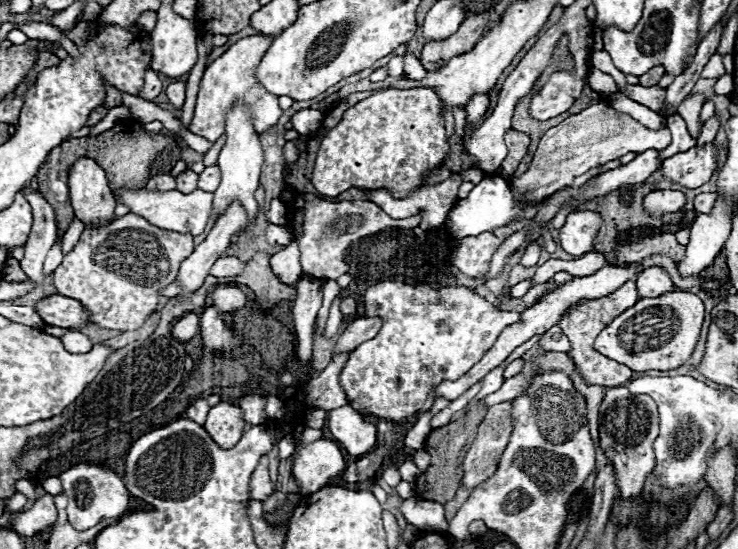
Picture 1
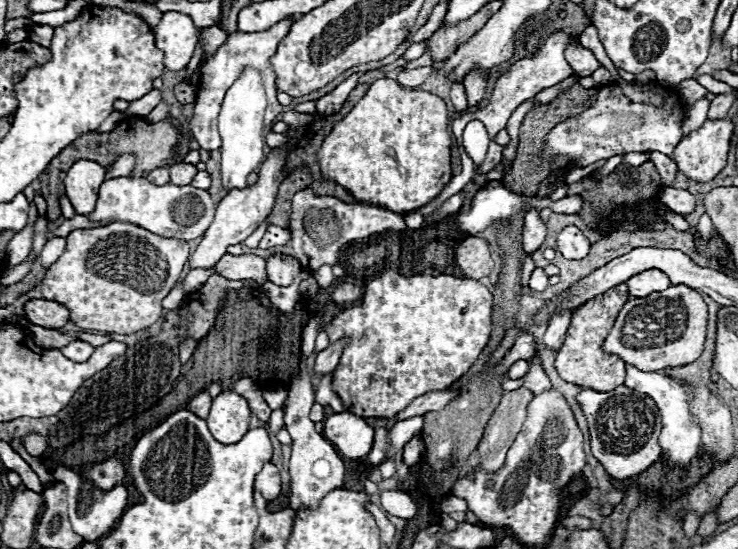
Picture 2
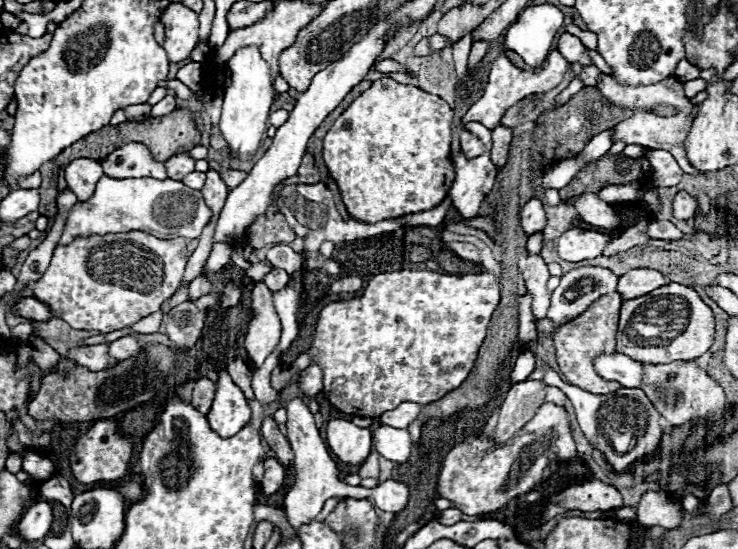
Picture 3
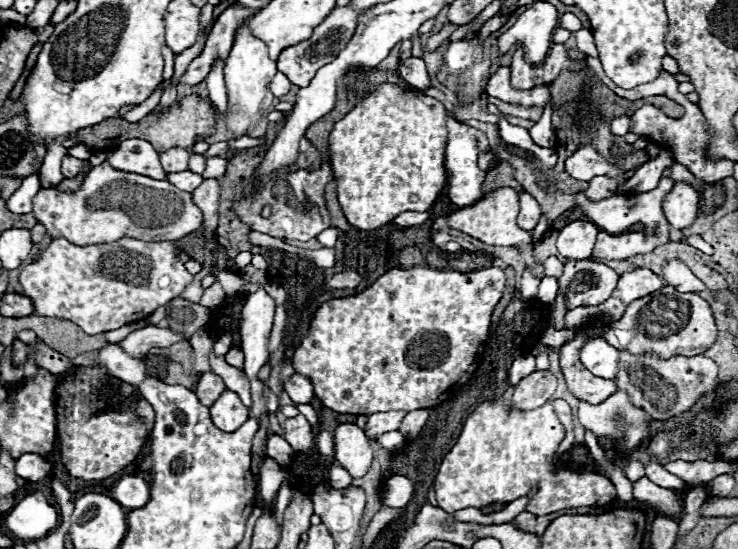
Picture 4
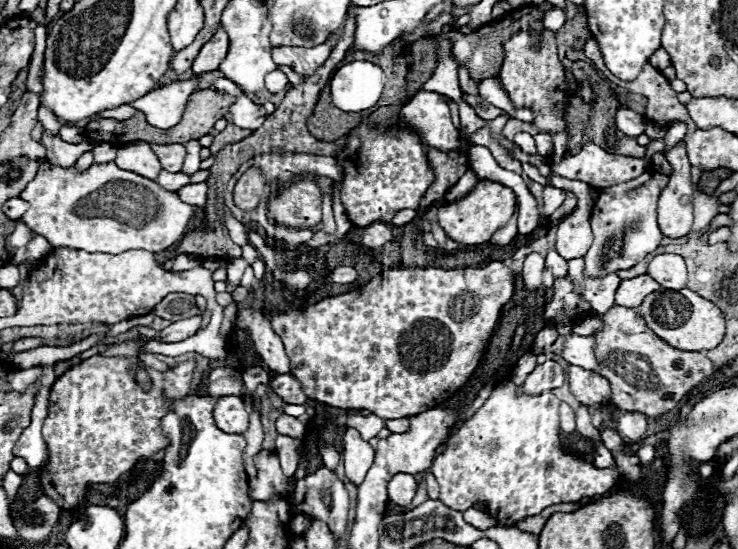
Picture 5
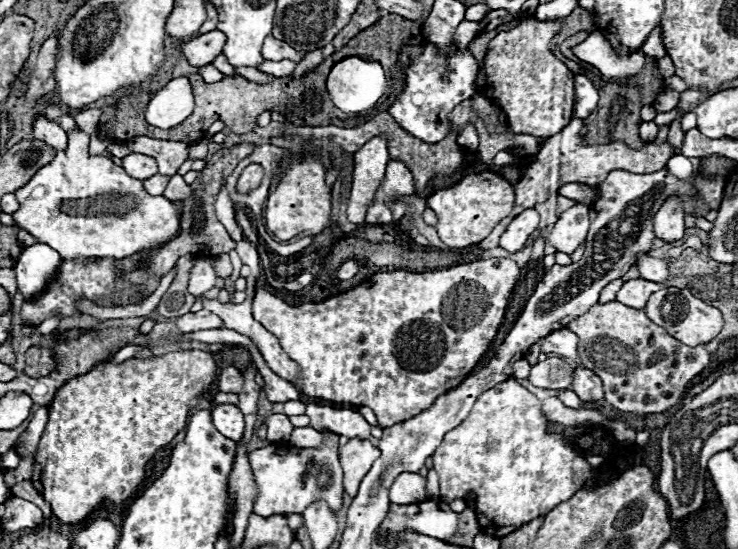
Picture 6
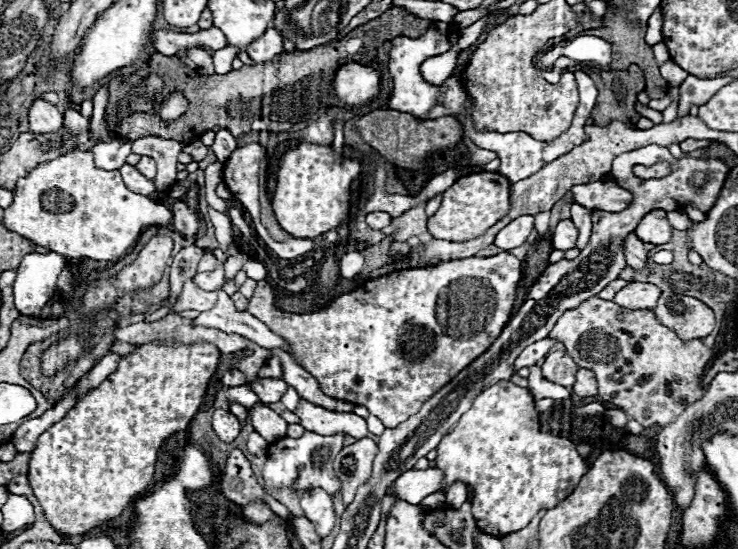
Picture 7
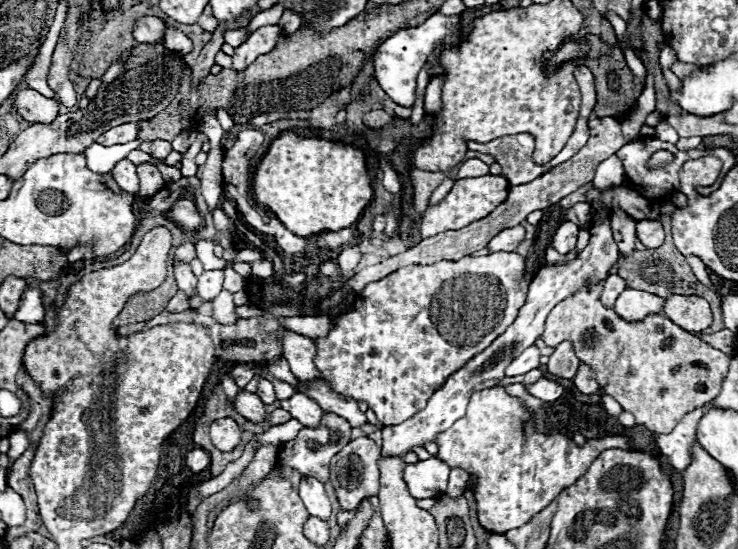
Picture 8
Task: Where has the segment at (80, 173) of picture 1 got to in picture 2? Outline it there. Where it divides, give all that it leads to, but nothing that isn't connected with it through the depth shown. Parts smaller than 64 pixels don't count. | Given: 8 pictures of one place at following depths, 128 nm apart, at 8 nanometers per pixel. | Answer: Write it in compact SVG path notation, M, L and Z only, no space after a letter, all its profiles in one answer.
M78 160L72 164L64 178L66 196L70 198L76 214L92 214L98 200L98 190L106 180L106 168L92 160Z

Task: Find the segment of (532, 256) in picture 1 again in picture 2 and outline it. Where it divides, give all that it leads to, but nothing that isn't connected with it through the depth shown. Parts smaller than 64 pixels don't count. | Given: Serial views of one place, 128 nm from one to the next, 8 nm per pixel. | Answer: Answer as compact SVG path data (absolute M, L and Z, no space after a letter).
M532 210L530 214L524 214L522 242L524 242L526 254L534 254L536 250L540 250L544 238L546 238L546 224L540 220L538 212Z

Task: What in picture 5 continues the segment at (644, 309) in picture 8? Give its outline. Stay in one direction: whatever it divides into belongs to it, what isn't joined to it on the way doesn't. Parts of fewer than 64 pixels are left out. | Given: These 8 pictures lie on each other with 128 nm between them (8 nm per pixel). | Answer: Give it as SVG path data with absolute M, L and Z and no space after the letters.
M648 274L630 278L630 280L622 280L622 284L616 290L616 306L626 306L626 308L636 308L640 306L642 298L646 298L646 294L660 290L662 286L658 286L658 282L654 282L654 278L650 278Z

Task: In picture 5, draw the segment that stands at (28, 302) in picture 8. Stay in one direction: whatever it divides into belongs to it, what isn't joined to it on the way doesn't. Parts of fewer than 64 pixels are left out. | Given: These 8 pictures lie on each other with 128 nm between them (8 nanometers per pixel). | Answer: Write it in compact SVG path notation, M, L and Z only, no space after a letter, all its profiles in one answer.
M40 234L32 236L32 240L28 242L28 252L26 252L26 262L30 264L30 268L38 264L38 258L42 258L42 254L50 254L50 250L52 246L46 242L44 236Z

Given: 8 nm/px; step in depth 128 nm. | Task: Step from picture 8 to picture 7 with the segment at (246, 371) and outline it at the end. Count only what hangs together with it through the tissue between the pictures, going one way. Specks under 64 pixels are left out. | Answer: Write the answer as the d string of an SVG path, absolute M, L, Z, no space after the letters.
M232 368L232 370L228 370L228 372L222 376L222 384L224 384L226 388L232 388L232 386L244 386L246 380L244 380L244 374L242 374L240 370Z

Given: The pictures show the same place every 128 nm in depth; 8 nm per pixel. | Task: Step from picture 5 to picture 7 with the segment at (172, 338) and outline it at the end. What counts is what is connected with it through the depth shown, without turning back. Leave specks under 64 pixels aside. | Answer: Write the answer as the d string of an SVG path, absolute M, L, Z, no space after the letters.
M218 290L218 304L202 312L198 318L192 320L192 326L204 326L204 328L216 328L226 334L240 334L252 342L256 342L262 348L284 348L290 352L286 342L278 338L278 334L270 332L264 322L254 318L248 312L238 312L234 308L233 301L224 290Z

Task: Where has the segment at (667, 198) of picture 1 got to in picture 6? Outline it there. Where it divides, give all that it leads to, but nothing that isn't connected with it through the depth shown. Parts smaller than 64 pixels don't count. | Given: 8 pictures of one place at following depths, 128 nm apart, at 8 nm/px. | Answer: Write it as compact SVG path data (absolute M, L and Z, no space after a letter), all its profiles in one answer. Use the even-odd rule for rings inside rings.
M678 116L678 118L670 124L670 132L668 132L668 144L672 146L674 154L678 154L678 152L682 150L682 144L684 144L684 132L680 130L680 118L682 118L682 116ZM670 196L654 216L654 234L666 242L676 242L684 238L686 224L684 202L680 196Z

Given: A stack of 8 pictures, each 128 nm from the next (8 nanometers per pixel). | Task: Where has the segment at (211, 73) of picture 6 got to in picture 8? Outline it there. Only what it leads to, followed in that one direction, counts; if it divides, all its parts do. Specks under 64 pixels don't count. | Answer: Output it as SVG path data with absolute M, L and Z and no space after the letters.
M168 28L166 36L164 36L164 46L166 46L168 50L172 50L172 52L180 54L180 56L190 54L190 52L194 50L194 48L192 48L190 38L188 38L184 32L176 30L176 28Z

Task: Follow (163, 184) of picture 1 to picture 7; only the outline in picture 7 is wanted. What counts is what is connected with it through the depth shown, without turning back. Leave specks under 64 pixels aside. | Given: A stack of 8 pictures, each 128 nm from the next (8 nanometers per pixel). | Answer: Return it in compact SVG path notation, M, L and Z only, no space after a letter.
M142 156L140 158L140 162L134 166L140 174L146 174L146 178L154 178L154 174L156 174L156 162L152 160L152 158L148 158L148 156Z

